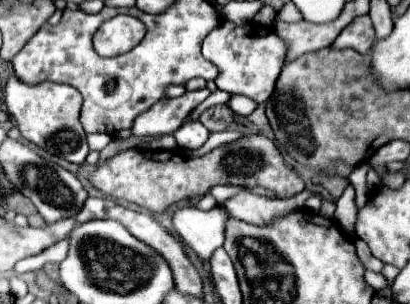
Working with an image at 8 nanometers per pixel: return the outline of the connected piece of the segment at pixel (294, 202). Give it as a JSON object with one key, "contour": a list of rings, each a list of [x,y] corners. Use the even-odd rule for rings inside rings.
{"contour":[[[242,190],[240,194],[228,198],[224,202],[224,208],[234,218],[242,218],[244,222],[268,224],[276,216],[282,216],[286,212],[304,208],[304,202],[314,194],[316,192],[312,192],[312,190],[304,190],[304,192],[300,192],[300,194],[296,194],[296,196],[288,198],[288,200],[278,200],[278,198],[266,198],[266,196]]]}

